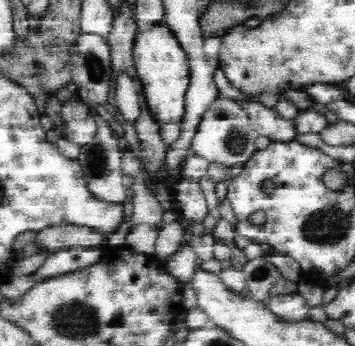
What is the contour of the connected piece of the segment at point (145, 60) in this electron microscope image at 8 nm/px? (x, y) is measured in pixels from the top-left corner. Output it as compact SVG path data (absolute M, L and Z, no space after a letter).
M152 23L138 27L133 40L133 61L136 76L140 78L152 115L163 122L181 121L184 112L184 95L189 83L189 62L179 40L170 27Z

